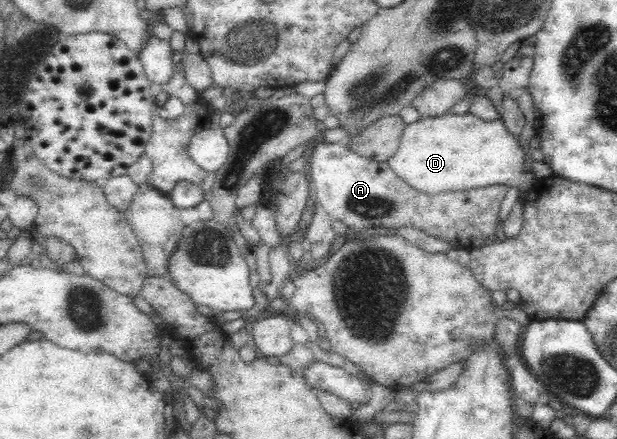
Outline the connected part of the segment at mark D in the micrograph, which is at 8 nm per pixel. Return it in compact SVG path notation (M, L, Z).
M450 112L408 124L397 152L386 161L399 178L421 194L473 190L494 184L516 186L524 194L536 180L533 170L525 170L524 156L519 139L510 134L501 119L487 122L471 113Z

